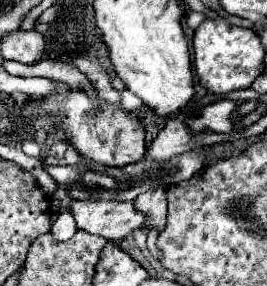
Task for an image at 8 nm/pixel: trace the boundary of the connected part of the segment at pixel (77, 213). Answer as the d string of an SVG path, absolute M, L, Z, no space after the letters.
M85 200L69 202L69 212L77 222L77 230L103 236L105 240L125 238L129 232L139 230L145 216L133 208L133 202L113 200Z

